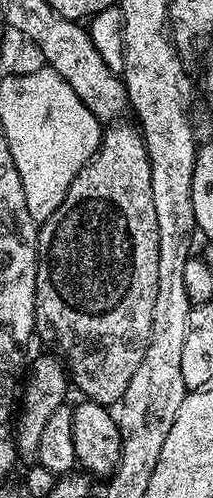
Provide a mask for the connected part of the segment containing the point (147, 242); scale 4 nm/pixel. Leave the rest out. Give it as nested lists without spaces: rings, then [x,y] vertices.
[[[111,123],[103,129],[103,138],[99,144],[99,149],[91,157],[90,163],[85,167],[81,167],[81,171],[73,179],[73,183],[69,187],[69,191],[65,195],[65,199],[61,203],[61,207],[57,207],[57,211],[53,211],[53,215],[49,215],[47,221],[42,222],[38,226],[39,230],[39,258],[37,259],[37,271],[35,272],[35,333],[44,341],[46,348],[60,358],[64,365],[67,366],[67,372],[70,380],[77,388],[83,392],[82,396],[89,401],[96,401],[99,405],[108,407],[114,406],[123,400],[125,395],[125,387],[129,387],[129,379],[133,379],[133,374],[137,372],[137,367],[141,367],[141,359],[145,359],[145,351],[149,347],[149,335],[153,331],[153,303],[157,299],[157,251],[159,244],[157,243],[157,211],[153,211],[153,187],[151,186],[151,160],[147,154],[147,144],[143,141],[142,132],[134,124],[119,125],[123,123]]]

